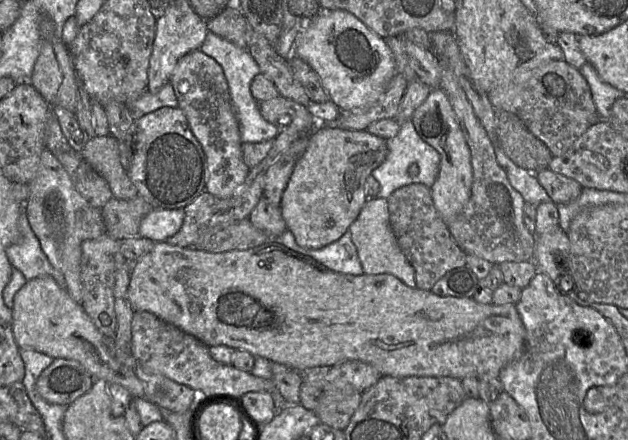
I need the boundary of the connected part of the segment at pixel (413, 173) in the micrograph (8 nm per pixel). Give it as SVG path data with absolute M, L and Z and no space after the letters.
M411 120L400 122L398 134L386 142L387 156L371 173L380 184L378 198L388 199L395 190L409 184L421 183L428 188L434 184L439 172L440 155L421 139Z

